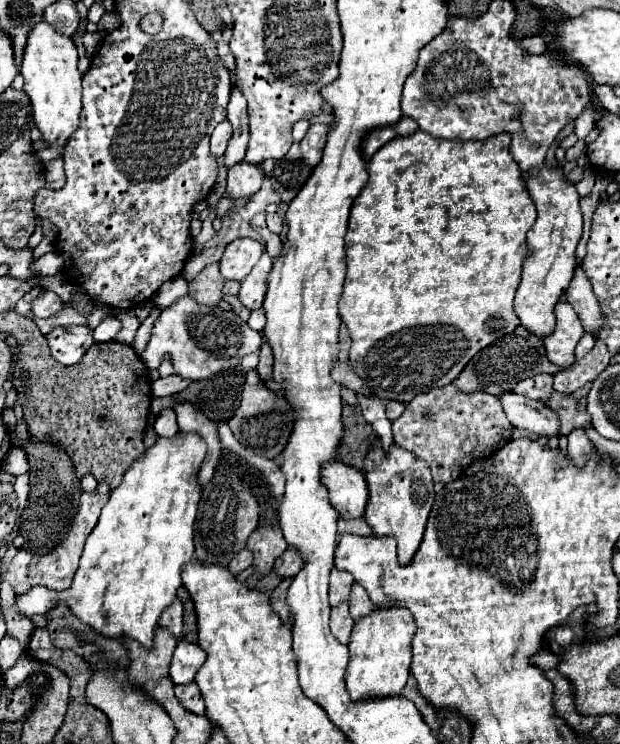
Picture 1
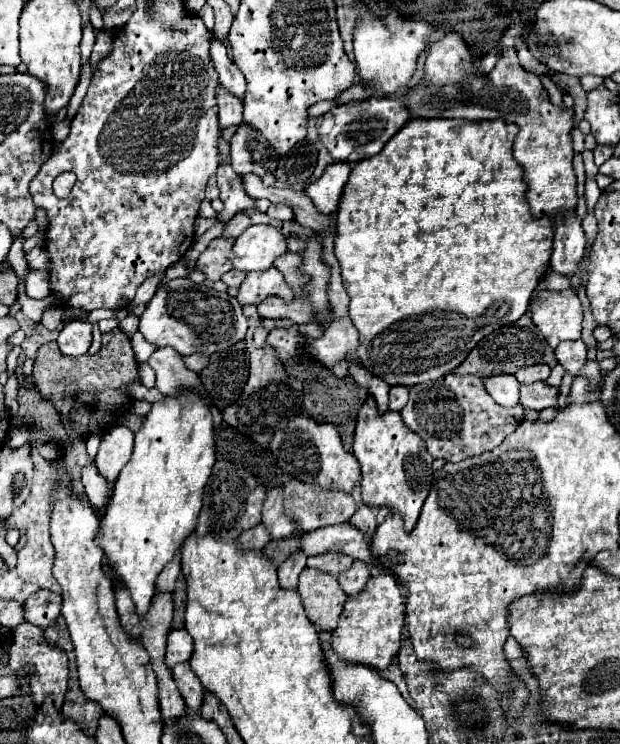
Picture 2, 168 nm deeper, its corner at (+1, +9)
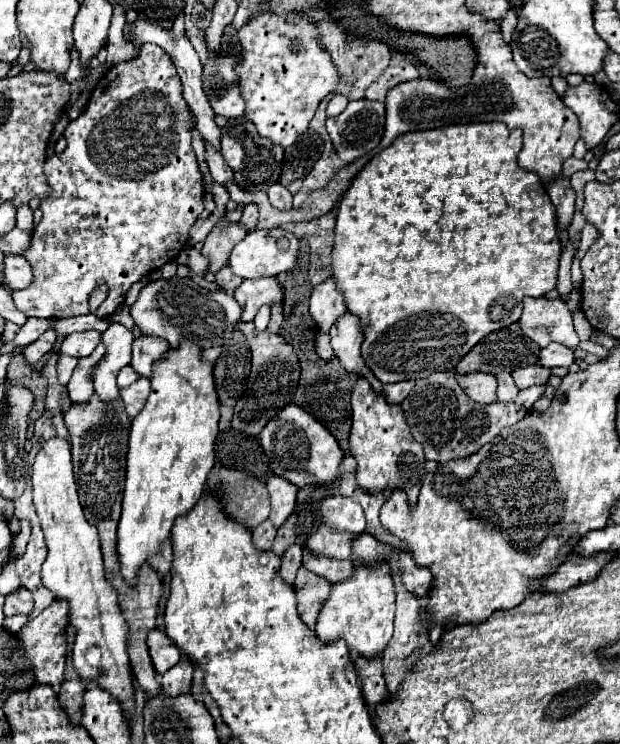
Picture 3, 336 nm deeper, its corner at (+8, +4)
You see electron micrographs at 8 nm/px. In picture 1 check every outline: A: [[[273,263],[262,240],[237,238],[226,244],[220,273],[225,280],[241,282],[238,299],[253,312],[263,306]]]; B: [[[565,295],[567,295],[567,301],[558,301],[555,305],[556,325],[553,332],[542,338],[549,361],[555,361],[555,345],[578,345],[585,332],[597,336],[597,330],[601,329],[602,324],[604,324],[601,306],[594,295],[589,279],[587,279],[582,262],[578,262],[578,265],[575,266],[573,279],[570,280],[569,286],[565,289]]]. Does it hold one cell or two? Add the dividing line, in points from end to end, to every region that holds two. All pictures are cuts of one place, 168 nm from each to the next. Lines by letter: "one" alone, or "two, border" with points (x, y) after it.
A: two, border (265, 254), (253, 268), (241, 282)
B: two, border (567, 301), (577, 316), (586, 331)

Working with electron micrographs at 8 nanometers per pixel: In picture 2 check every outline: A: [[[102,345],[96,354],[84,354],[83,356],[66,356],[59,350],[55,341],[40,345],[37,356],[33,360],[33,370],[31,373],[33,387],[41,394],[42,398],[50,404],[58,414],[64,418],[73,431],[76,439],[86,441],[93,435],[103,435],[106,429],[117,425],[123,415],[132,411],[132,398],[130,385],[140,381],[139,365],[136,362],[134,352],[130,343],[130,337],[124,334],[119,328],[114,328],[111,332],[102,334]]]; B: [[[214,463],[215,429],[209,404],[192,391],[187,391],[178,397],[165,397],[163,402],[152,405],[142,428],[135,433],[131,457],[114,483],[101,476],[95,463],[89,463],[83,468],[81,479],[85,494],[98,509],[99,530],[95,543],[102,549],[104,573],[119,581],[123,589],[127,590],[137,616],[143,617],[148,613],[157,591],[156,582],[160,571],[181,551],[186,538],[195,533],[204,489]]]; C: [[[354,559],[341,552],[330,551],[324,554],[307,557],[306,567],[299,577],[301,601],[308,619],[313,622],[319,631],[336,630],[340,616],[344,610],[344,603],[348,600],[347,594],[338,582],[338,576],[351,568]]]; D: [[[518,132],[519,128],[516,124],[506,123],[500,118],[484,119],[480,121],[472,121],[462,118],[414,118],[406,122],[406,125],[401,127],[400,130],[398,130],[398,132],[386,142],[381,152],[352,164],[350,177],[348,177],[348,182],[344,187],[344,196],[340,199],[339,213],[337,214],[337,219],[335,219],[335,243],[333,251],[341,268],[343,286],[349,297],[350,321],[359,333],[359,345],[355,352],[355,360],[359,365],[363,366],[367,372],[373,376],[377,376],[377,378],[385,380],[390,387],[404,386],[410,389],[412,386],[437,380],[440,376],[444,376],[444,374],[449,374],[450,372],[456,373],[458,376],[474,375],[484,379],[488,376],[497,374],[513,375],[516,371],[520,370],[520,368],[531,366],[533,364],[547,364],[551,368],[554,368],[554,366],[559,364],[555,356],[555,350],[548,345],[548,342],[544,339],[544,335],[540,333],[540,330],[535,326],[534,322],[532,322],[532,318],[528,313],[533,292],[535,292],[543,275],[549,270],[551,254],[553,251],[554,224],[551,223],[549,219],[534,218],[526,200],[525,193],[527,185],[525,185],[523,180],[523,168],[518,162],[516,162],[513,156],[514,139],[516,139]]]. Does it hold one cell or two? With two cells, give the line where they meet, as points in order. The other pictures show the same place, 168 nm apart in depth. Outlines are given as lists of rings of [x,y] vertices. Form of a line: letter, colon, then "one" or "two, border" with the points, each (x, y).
A: one
B: two, border (113, 483), (103, 512), (99, 515)
C: two, border (306, 567), (330, 573), (336, 579)
D: two, border (527, 312), (517, 320), (502, 325), (488, 333), (453, 371)

